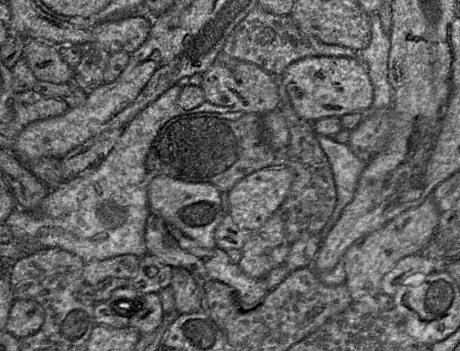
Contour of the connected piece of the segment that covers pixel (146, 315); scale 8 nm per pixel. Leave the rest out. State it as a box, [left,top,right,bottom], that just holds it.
[128,293,164,335]

